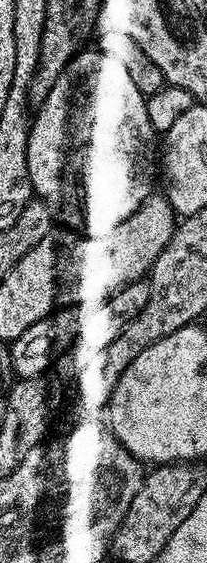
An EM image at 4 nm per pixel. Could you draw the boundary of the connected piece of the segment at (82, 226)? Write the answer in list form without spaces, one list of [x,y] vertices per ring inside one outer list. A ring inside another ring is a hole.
[[[83,50],[72,58],[72,62],[68,62],[64,74],[60,74],[60,78],[56,78],[56,86],[52,86],[48,98],[44,98],[44,102],[37,105],[36,111],[33,113],[28,138],[28,178],[34,187],[34,196],[43,200],[51,213],[57,219],[59,216],[66,223],[63,225],[67,229],[92,238],[112,234],[112,230],[116,230],[116,226],[128,222],[128,218],[132,218],[132,214],[136,214],[138,207],[155,191],[154,175],[157,172],[159,175],[160,172],[160,148],[159,145],[158,148],[154,145],[154,139],[156,139],[156,133],[152,122],[148,122],[146,97],[140,94],[140,90],[136,90],[132,77],[128,74],[128,69],[117,58],[112,58],[108,54],[97,50]]]

